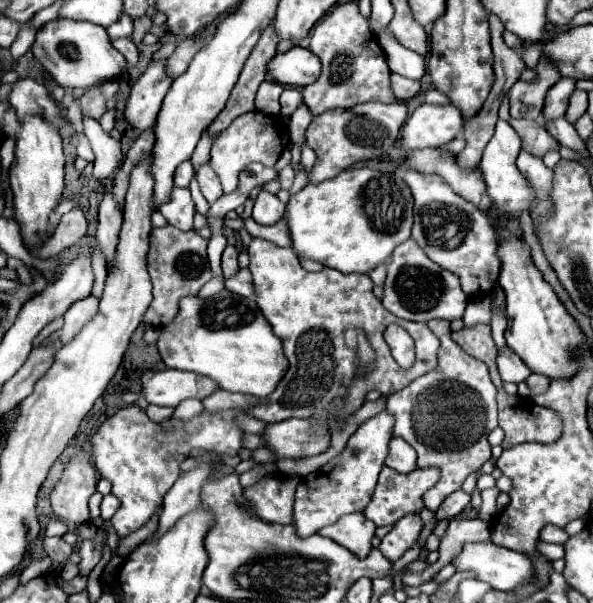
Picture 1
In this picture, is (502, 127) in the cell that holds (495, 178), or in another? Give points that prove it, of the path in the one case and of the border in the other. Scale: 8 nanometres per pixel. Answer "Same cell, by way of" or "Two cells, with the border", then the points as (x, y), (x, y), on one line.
Same cell, by way of (508, 155)

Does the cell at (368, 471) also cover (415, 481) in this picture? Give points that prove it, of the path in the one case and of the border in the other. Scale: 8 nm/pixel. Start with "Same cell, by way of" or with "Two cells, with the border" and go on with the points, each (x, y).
Two cells, with the border (363, 512), (369, 506), (370, 500), (372, 500), (372, 496), (374, 495), (374, 490), (380, 472), (383, 470), (383, 467), (385, 465)

